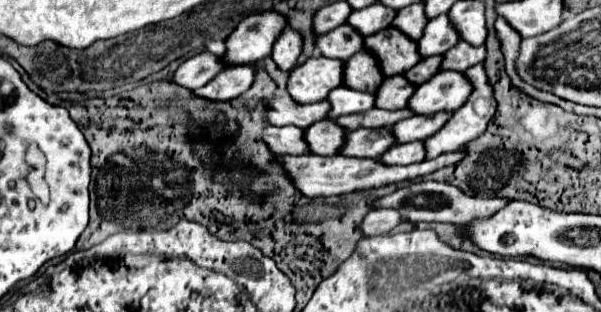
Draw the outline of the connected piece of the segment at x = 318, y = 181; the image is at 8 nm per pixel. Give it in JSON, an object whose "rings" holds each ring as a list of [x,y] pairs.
{"rings":[[[466,147],[446,153],[446,155],[438,155],[438,159],[426,159],[422,163],[412,163],[406,167],[392,167],[392,165],[384,165],[378,159],[346,159],[344,155],[334,155],[334,157],[320,157],[320,155],[286,155],[280,157],[280,163],[288,169],[288,173],[292,175],[296,189],[302,191],[302,195],[306,197],[328,197],[328,195],[346,195],[352,191],[360,191],[360,189],[374,189],[374,187],[384,187],[390,183],[400,183],[400,181],[408,181],[408,179],[416,179],[428,173],[434,173],[442,167],[452,167],[458,165],[462,159],[466,157]]]}

